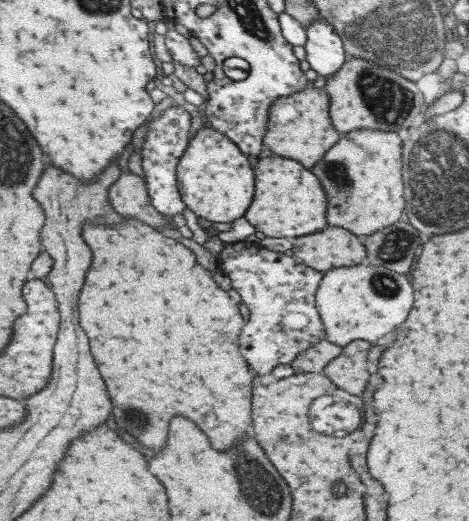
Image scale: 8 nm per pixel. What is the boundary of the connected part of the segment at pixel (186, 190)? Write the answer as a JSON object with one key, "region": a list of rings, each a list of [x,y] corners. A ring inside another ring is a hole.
{"region":[[[219,129],[198,130],[178,168],[180,192],[186,207],[212,223],[233,223],[237,217],[241,219],[255,197],[255,173],[247,156]]]}

